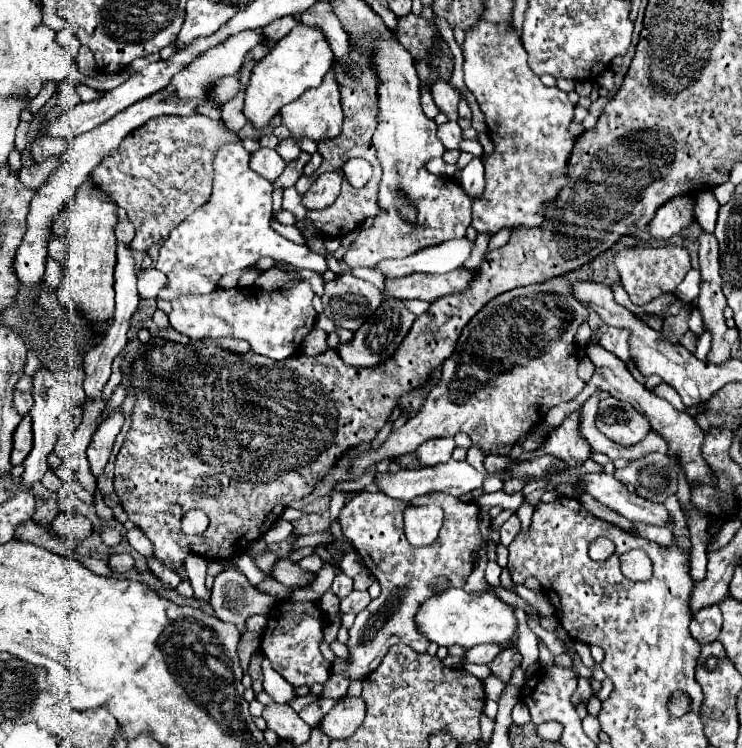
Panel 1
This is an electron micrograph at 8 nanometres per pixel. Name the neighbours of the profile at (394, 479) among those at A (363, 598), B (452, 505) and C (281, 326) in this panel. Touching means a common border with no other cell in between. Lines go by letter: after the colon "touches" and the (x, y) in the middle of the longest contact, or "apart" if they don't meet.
A: apart
B: touches (418, 496)
C: apart

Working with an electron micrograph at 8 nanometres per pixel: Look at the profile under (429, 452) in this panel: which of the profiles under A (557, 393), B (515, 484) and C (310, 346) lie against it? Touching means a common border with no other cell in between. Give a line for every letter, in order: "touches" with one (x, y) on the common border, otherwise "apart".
A: touches (431, 438)
B: apart
C: apart

